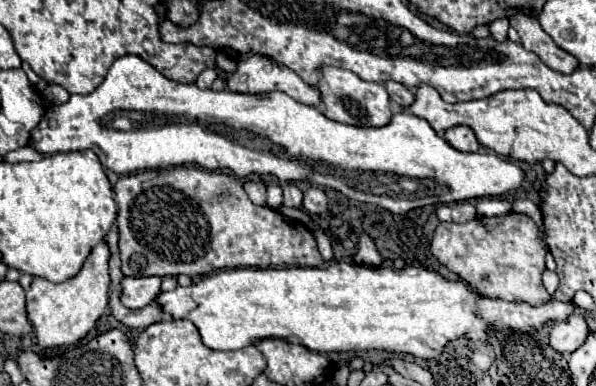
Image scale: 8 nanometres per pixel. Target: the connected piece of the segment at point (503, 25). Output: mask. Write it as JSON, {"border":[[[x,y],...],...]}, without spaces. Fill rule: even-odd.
{"border":[[[507,18],[495,20],[495,22],[491,22],[489,30],[491,30],[491,36],[493,36],[497,42],[505,42],[505,40],[507,40],[507,30],[509,30],[509,20],[507,20]]]}

